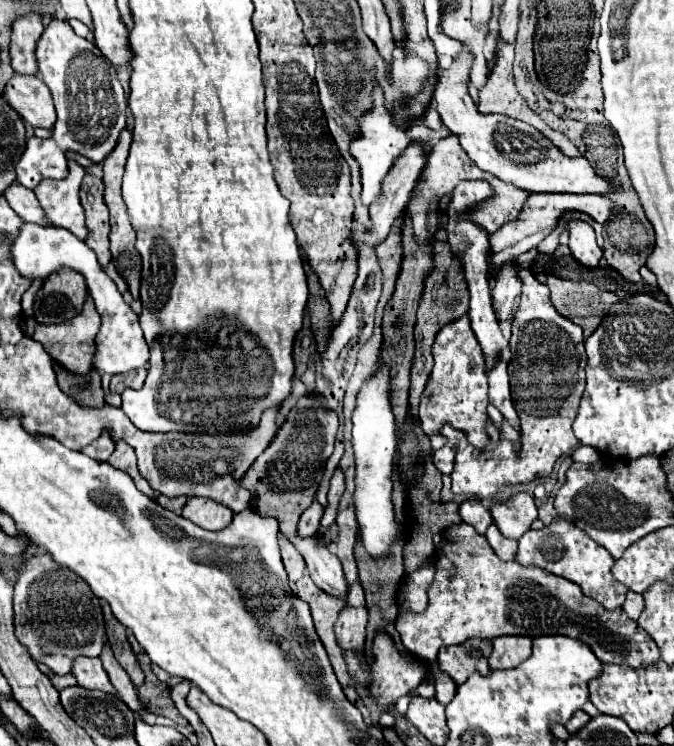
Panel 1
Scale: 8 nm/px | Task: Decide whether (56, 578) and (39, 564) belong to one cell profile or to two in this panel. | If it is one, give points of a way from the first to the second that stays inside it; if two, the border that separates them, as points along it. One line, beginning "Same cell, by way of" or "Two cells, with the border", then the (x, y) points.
Same cell, by way of (44, 575)

